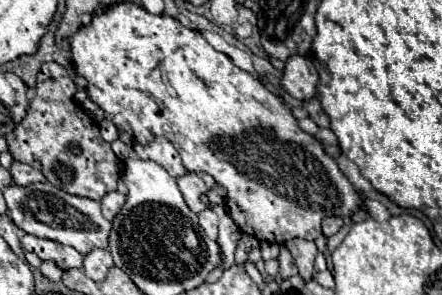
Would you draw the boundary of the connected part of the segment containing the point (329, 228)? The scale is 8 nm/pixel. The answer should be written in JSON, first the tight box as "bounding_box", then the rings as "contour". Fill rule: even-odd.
{"bounding_box":[323,217,343,237],"contour":[[[327,217],[327,219],[323,221],[323,235],[325,235],[325,237],[331,237],[331,235],[335,235],[341,227],[343,227],[343,219],[341,219],[341,217]]]}

